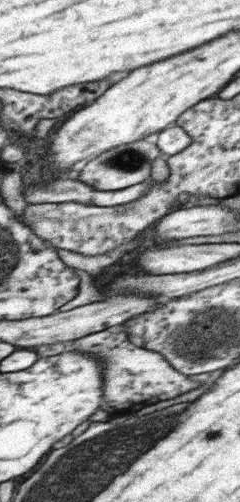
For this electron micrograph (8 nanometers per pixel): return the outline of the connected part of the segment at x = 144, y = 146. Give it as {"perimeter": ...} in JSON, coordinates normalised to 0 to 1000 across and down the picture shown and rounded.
{"perimeter":[[[600,277],[558,281],[529,289],[475,293],[454,301],[438,299],[438,305],[417,305],[404,313],[379,315],[371,325],[329,345],[329,357],[321,359],[371,367],[404,380],[488,380],[492,376],[521,376],[596,361],[625,361],[629,325],[654,313],[671,311],[679,309],[646,285],[621,285]]]}

